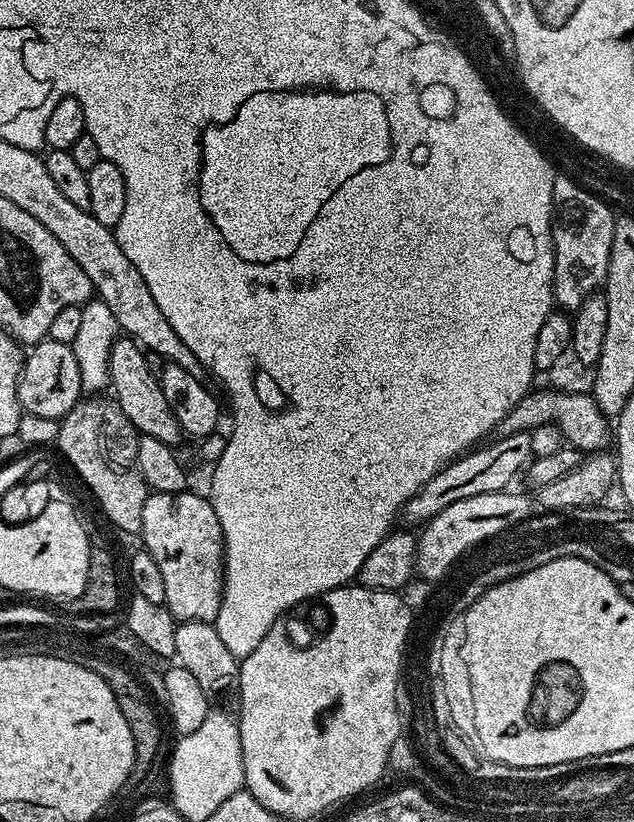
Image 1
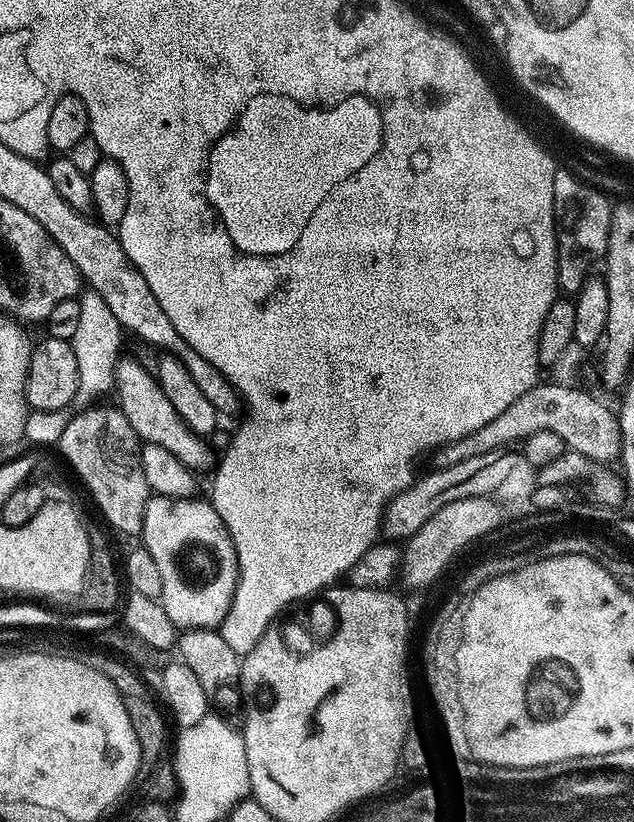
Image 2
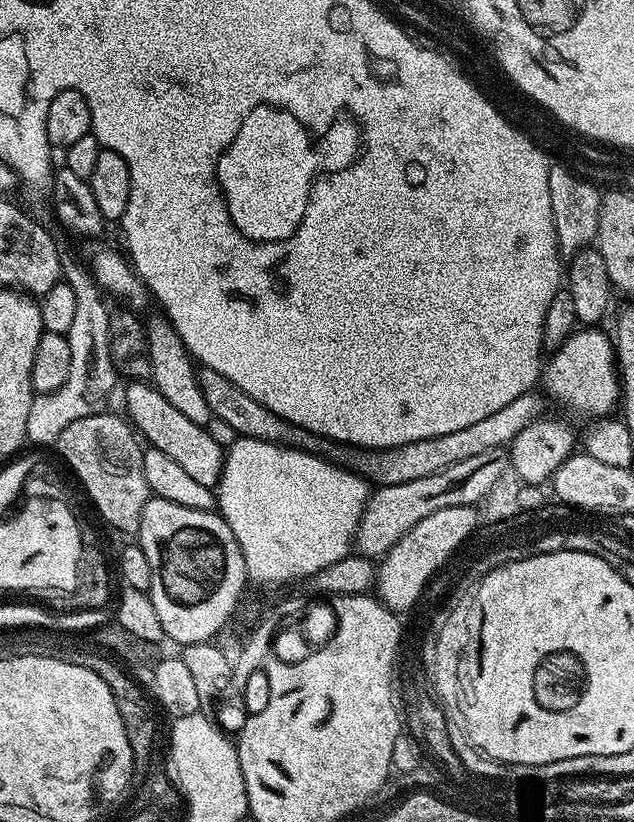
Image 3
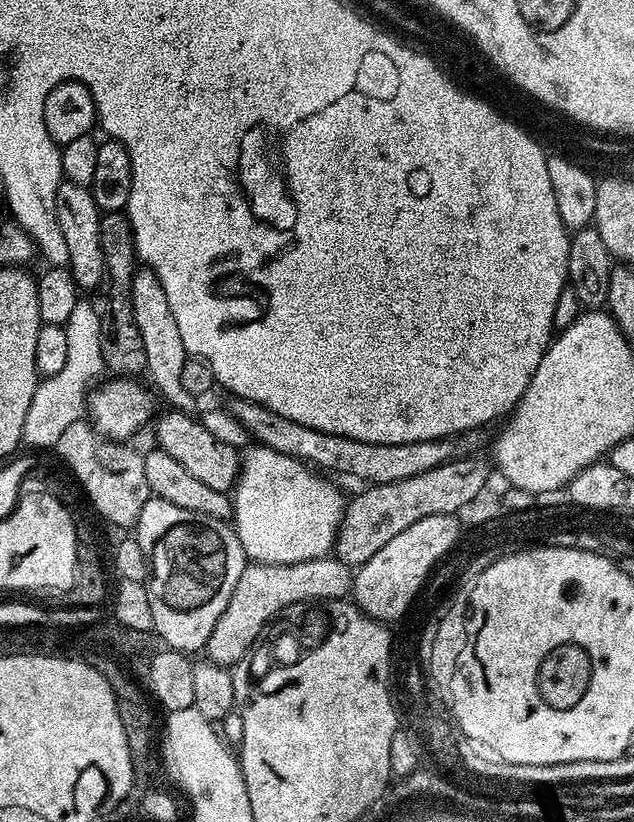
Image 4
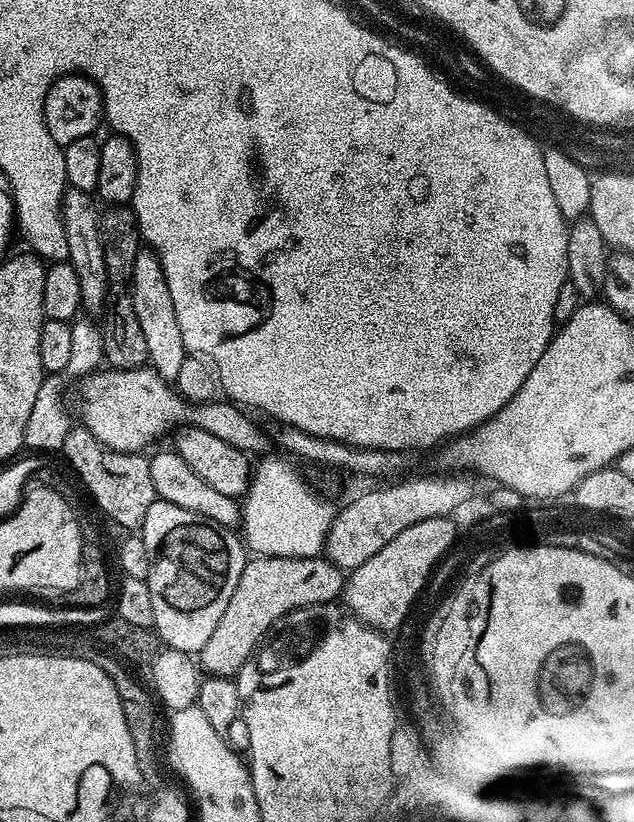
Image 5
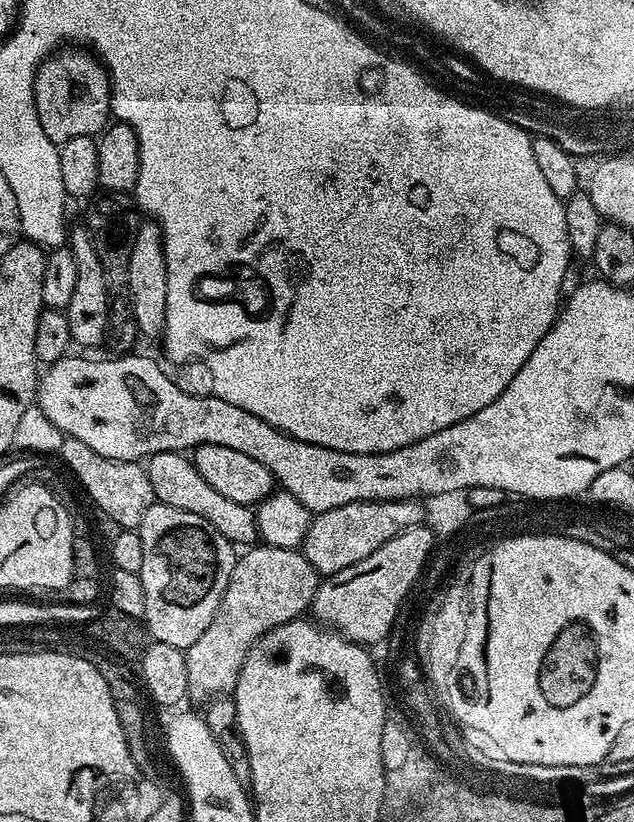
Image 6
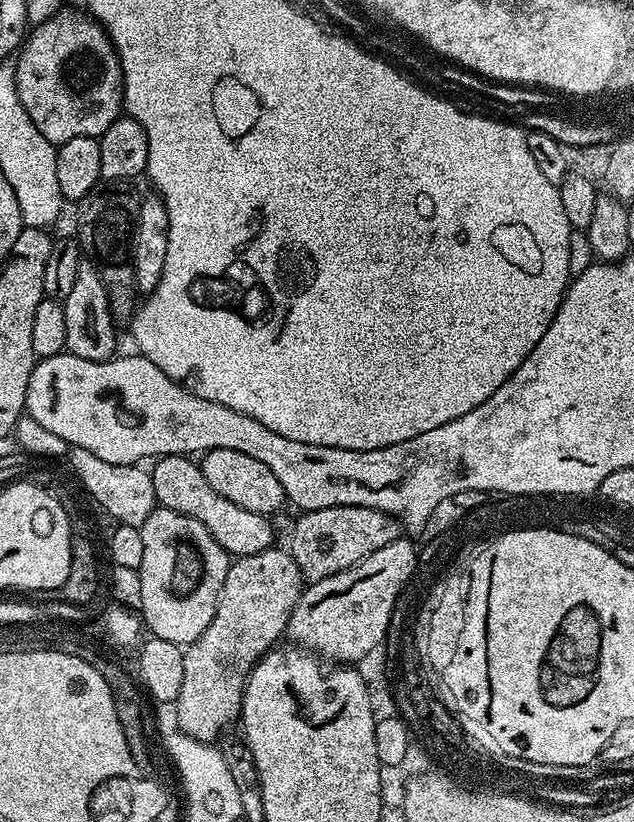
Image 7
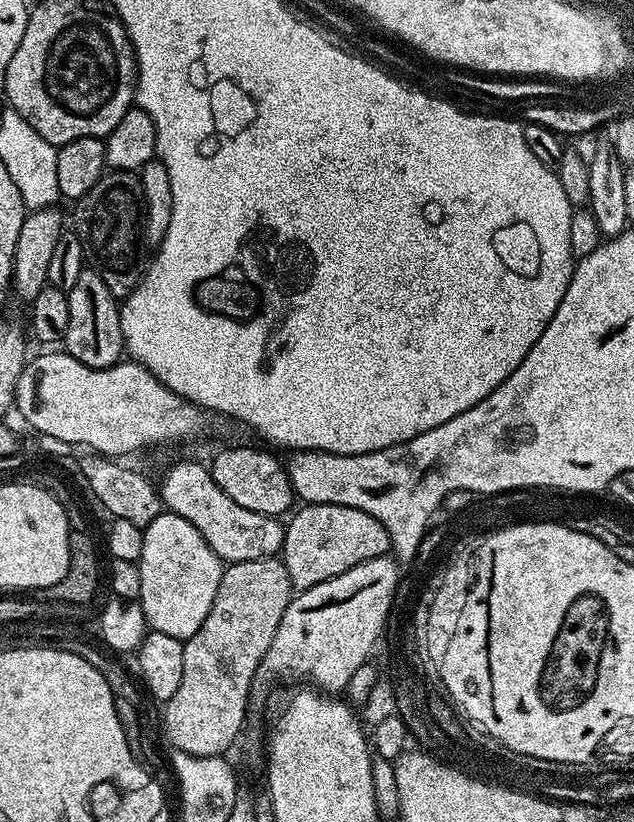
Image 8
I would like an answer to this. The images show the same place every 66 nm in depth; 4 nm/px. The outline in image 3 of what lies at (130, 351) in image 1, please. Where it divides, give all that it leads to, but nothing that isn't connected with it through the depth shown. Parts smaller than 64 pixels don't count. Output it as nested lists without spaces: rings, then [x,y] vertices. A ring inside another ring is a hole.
[[[132,382],[124,392],[124,408],[133,429],[153,448],[174,458],[190,478],[196,479],[201,486],[215,489],[224,472],[225,445],[213,438],[211,431],[203,424],[190,422],[175,406],[170,406],[160,391],[148,382]]]

